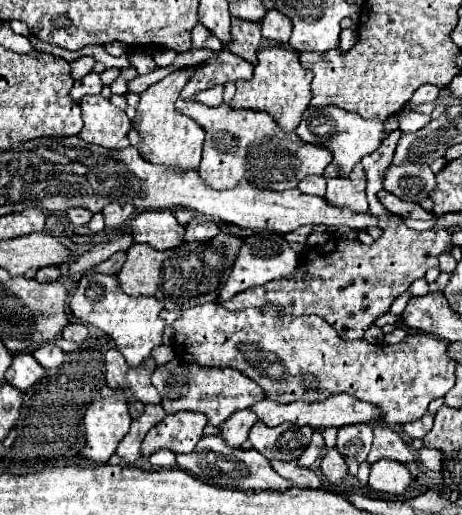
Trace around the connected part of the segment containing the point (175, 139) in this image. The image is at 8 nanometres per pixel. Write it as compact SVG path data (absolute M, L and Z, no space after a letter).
M182 68L168 74L164 80L152 84L148 90L140 94L140 104L136 108L136 118L132 120L132 130L128 132L130 146L134 146L140 156L152 164L162 164L166 168L174 168L174 172L188 172L196 170L200 164L202 154L202 140L204 132L190 120L188 116L180 114L174 108L180 90L184 88L186 80L192 76L192 68Z

